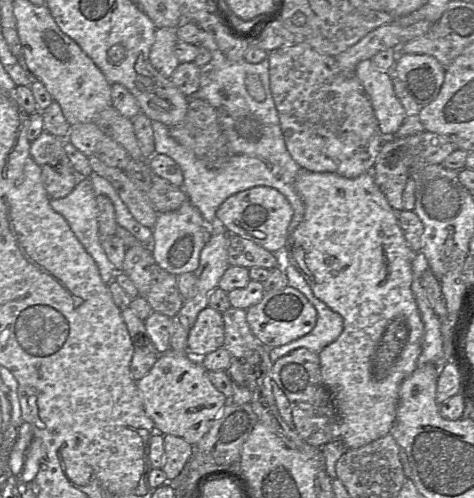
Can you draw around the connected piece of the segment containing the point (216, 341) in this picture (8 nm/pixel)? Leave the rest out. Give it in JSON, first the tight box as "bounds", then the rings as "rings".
{"bounds":[187,307,224,359],"rings":[[[207,307],[197,315],[187,339],[187,354],[197,359],[221,348],[224,343],[222,313]]]}

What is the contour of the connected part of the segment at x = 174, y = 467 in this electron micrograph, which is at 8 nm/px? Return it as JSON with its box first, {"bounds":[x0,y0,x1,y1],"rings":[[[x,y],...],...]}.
{"bounds":[162,434,195,482],"rings":[[[165,434],[164,438],[164,465],[162,470],[167,481],[172,482],[181,473],[187,462],[195,453],[195,447],[181,437]]]}

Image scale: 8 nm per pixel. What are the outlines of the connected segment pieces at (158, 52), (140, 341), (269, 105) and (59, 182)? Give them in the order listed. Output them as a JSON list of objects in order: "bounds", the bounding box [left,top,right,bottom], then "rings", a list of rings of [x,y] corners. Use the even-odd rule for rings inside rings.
[{"bounds":[149,27,179,78],"rings":[[[177,27],[156,28],[155,41],[150,49],[149,59],[154,68],[163,76],[170,78],[179,65],[174,53],[177,41]]]},{"bounds":[121,308,160,381],"rings":[[[131,308],[122,309],[121,316],[134,347],[130,363],[131,376],[135,381],[138,381],[150,371],[160,354],[156,351],[146,331],[144,321]]]},{"bounds":[152,29,305,236],"rings":[[[200,29],[199,46],[205,47],[211,53],[210,63],[214,67],[213,80],[209,85],[199,88],[193,95],[187,96],[188,103],[189,98],[203,99],[216,110],[222,131],[220,154],[217,155],[217,160],[213,162],[202,162],[191,150],[180,145],[170,135],[170,128],[167,125],[159,121],[152,121],[155,153],[167,155],[179,165],[183,174],[182,190],[188,196],[190,202],[200,211],[204,220],[208,224],[213,224],[213,227],[217,209],[230,196],[256,186],[275,188],[286,197],[293,209],[293,216],[288,226],[288,236],[290,236],[303,220],[305,213],[304,202],[295,189],[295,180],[302,168],[291,157],[285,145],[278,112],[270,89],[268,57],[257,64],[248,63],[246,60],[230,61],[221,52],[214,38],[202,29]],[[247,74],[256,75],[261,81],[265,91],[265,99],[262,102],[256,101],[248,93],[245,84]]]},{"bounds":[30,131,81,200],"rings":[[[43,131],[31,142],[30,154],[41,168],[42,181],[49,200],[66,197],[73,191],[81,177],[76,174],[67,157],[64,141],[68,140]]]}]

